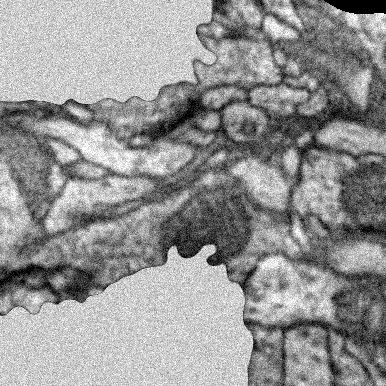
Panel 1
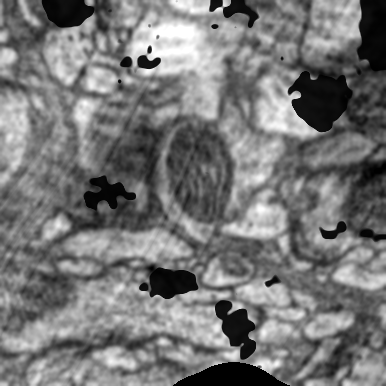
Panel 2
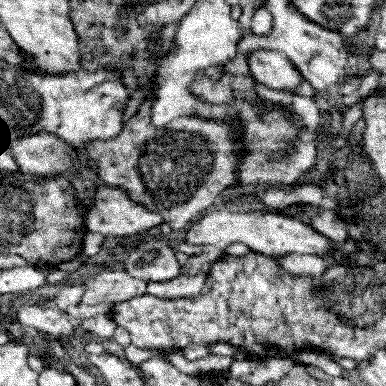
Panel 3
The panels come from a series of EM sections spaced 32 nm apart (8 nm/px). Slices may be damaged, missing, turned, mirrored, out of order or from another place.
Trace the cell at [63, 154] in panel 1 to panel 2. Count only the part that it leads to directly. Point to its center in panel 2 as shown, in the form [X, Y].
[53, 229]

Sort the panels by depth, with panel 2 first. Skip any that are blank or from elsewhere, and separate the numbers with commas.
2, 3, 1

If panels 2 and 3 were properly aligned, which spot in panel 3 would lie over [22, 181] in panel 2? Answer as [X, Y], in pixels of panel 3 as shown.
[374, 186]

